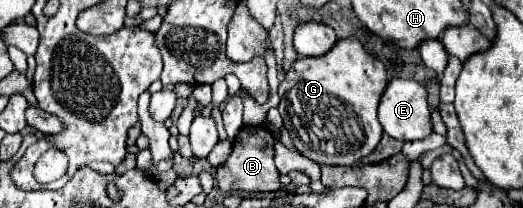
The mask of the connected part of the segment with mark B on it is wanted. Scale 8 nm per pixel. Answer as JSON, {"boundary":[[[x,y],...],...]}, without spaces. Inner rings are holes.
{"boundary":[[[266,124],[260,126],[244,126],[234,140],[234,150],[230,158],[218,166],[216,180],[222,192],[244,190],[244,192],[278,192],[280,190],[280,174],[274,166],[274,144],[276,138],[270,134]]]}

